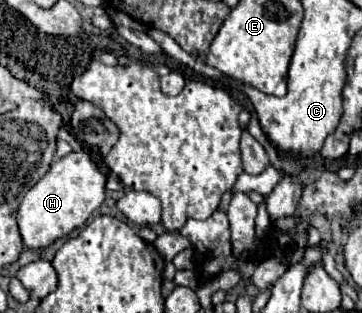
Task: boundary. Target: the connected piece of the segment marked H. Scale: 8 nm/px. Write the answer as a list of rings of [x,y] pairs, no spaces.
[[[73,151],[61,159],[55,159],[51,169],[27,191],[19,205],[17,225],[25,249],[49,247],[53,241],[83,227],[89,215],[97,211],[105,199],[105,181],[105,173],[85,151]]]

